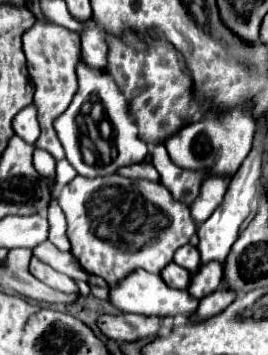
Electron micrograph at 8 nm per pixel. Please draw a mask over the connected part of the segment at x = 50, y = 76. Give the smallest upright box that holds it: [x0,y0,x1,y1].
[24,23,80,161]

